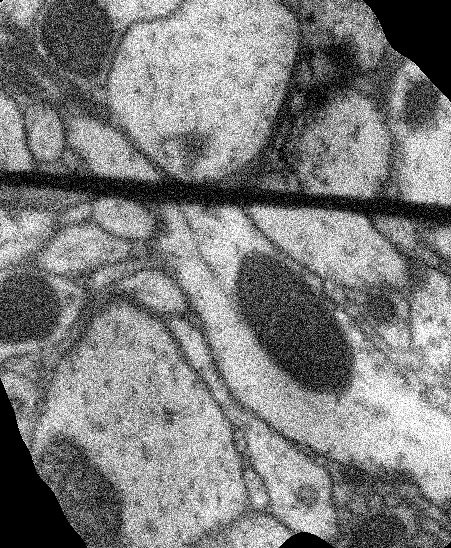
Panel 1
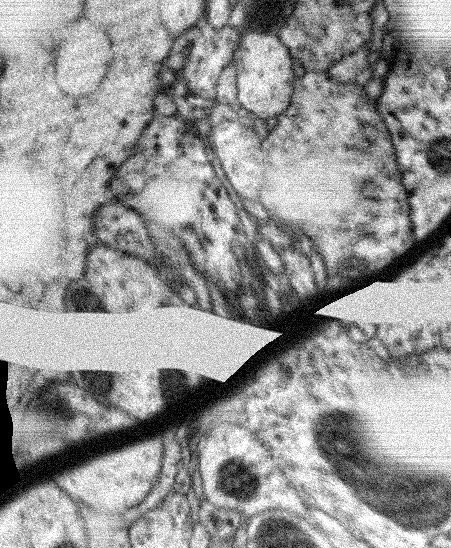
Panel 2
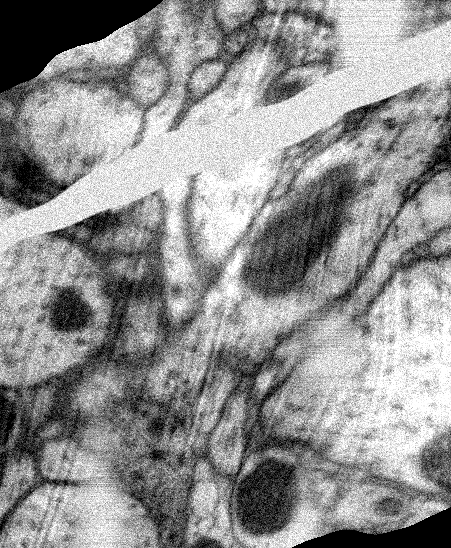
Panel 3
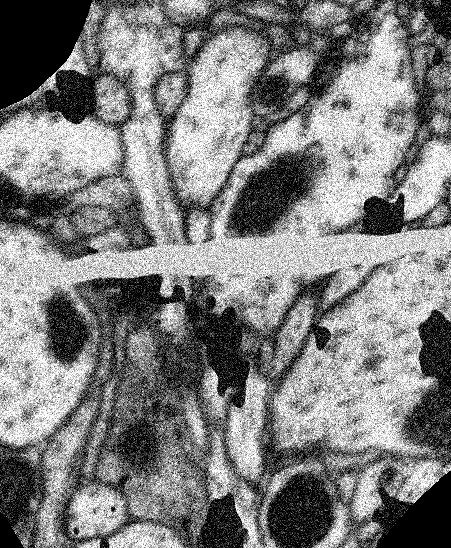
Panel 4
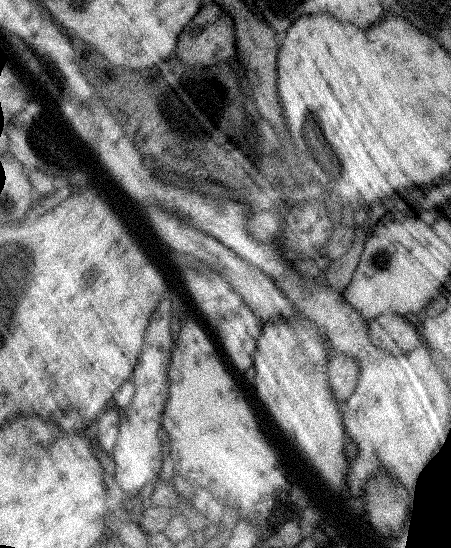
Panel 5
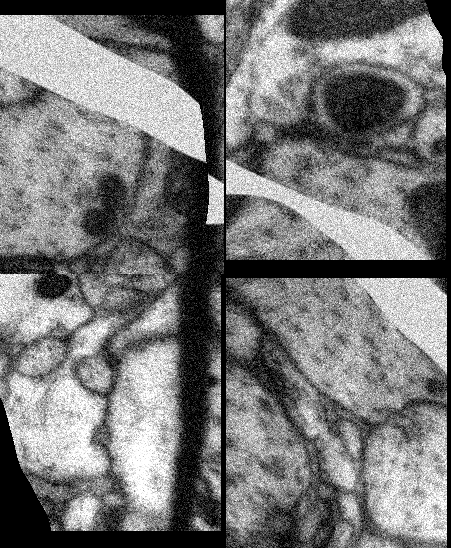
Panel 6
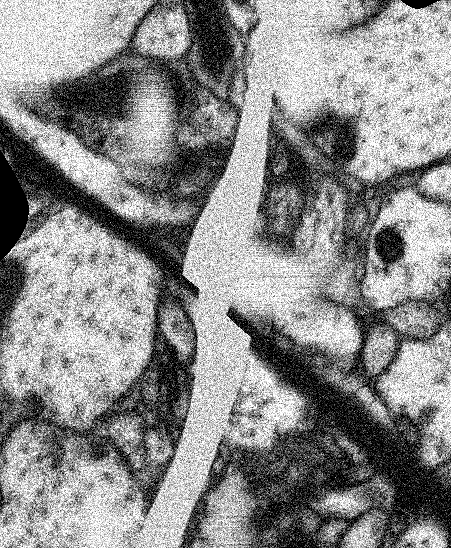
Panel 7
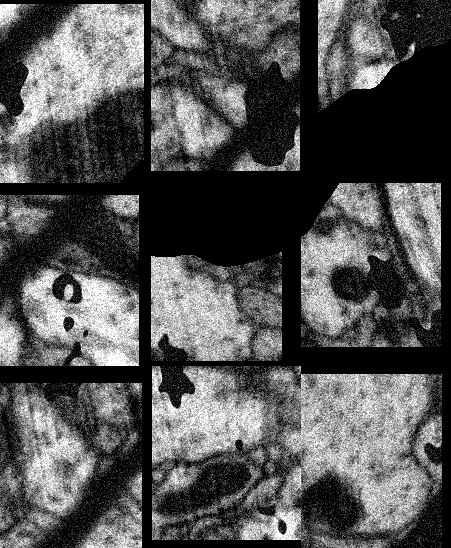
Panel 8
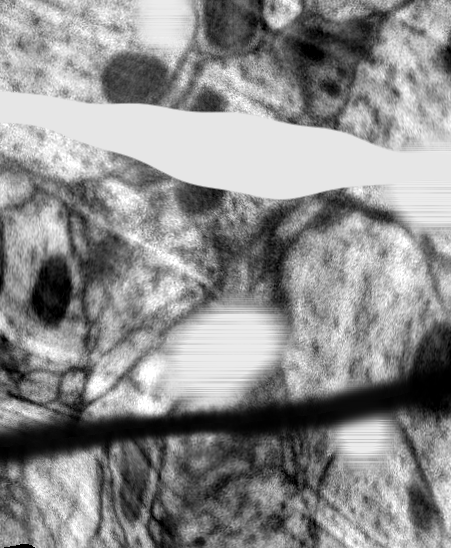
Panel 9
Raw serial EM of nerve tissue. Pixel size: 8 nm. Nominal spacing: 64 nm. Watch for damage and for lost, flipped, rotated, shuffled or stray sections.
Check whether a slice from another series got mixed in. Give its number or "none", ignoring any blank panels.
2

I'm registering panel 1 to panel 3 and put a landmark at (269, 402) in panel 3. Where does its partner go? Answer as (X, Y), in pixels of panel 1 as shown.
(126, 294)

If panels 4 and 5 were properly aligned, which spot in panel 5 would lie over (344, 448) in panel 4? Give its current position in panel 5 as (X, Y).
(67, 208)

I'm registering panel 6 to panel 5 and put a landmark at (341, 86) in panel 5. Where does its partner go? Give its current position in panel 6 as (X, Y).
(68, 166)

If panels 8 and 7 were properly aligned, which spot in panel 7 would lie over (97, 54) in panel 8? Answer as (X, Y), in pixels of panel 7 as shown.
(70, 281)

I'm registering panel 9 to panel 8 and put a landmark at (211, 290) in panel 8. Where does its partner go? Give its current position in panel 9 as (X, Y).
(10, 406)

